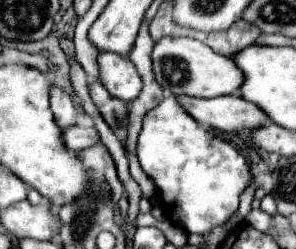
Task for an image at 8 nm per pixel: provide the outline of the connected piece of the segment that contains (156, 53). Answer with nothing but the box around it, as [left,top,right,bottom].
[152,37,242,97]

